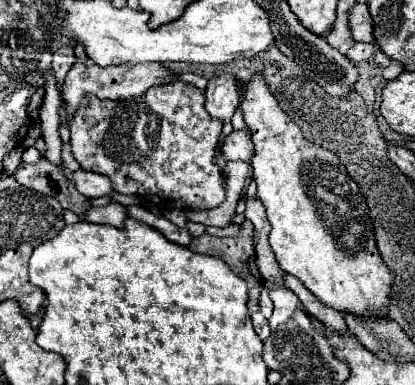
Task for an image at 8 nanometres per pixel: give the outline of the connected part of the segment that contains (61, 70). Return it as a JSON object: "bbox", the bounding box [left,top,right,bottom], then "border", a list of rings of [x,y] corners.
{"bbox":[53,47,77,87],"border":[[[61,47],[59,51],[53,53],[53,75],[57,79],[57,87],[63,87],[65,75],[67,71],[77,63],[75,55],[73,55],[73,47]]]}

